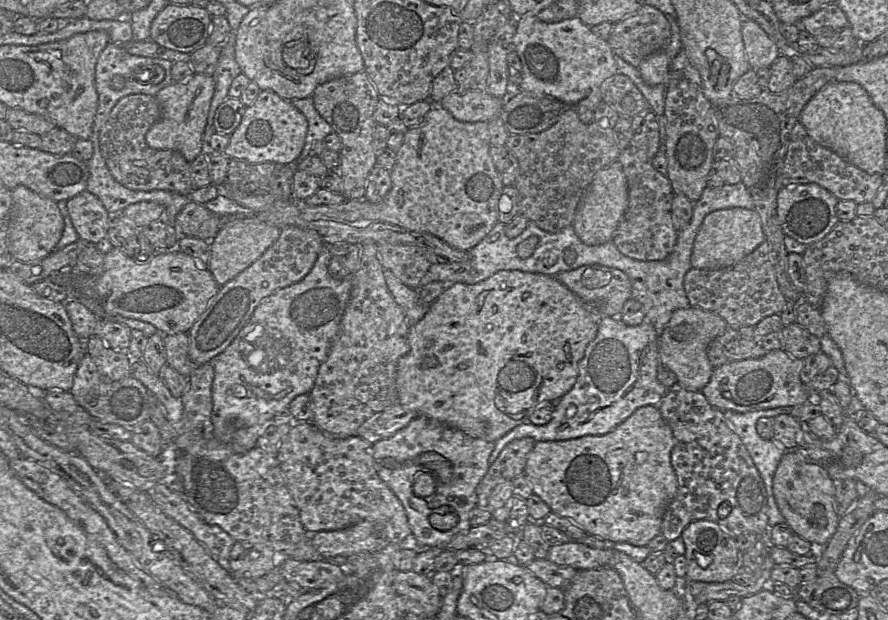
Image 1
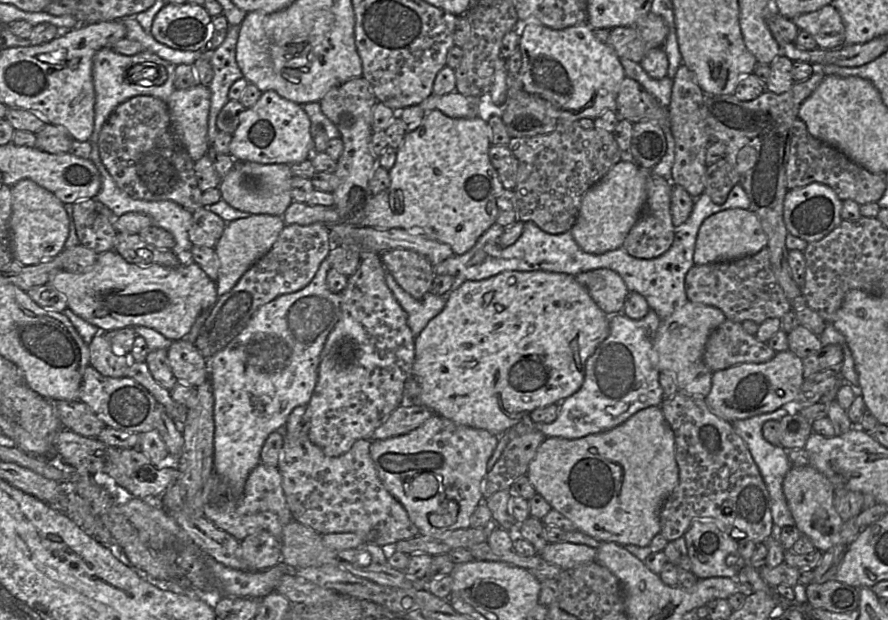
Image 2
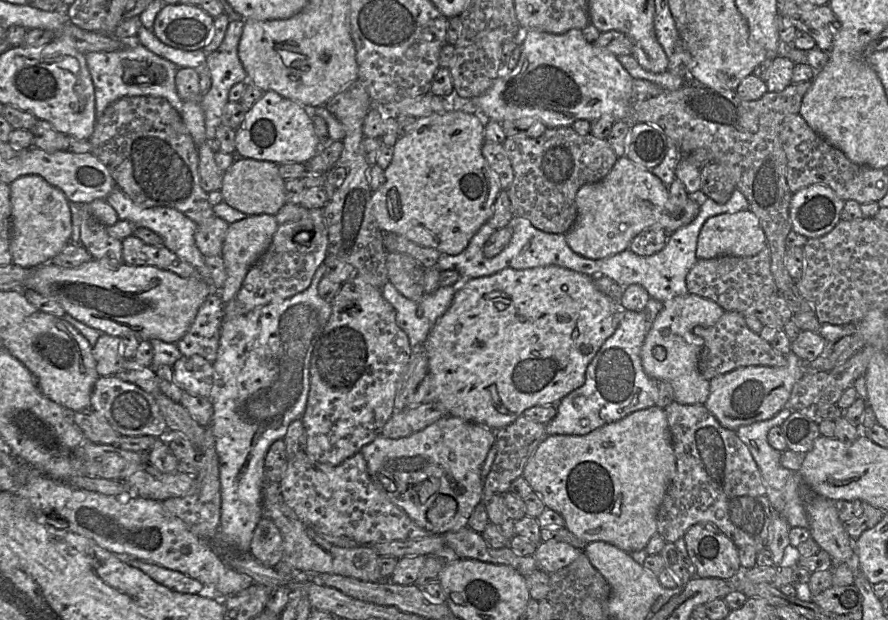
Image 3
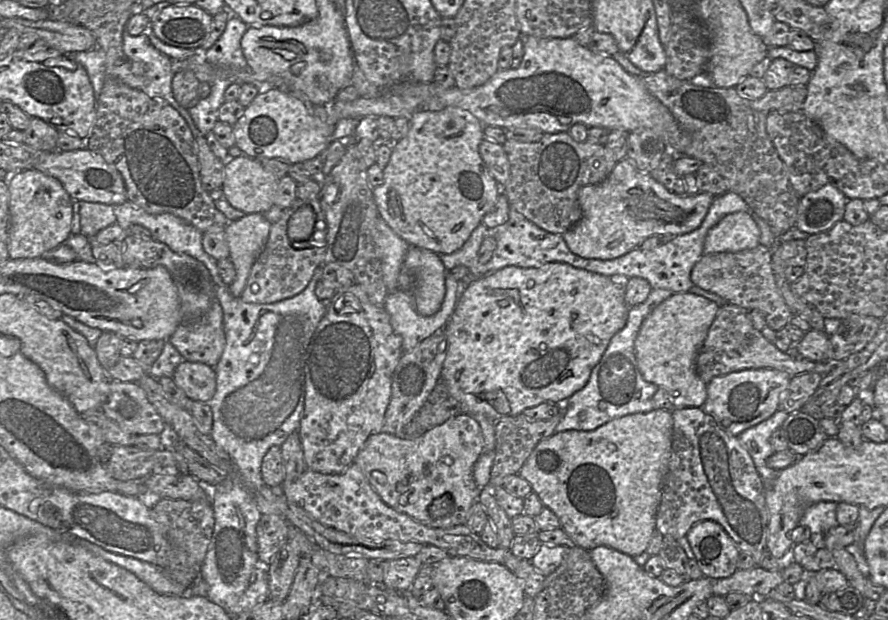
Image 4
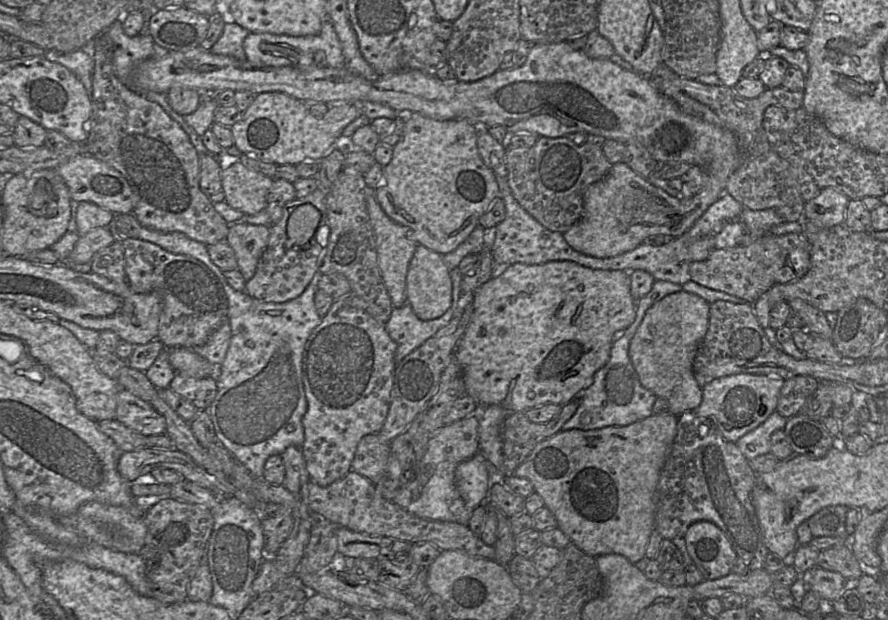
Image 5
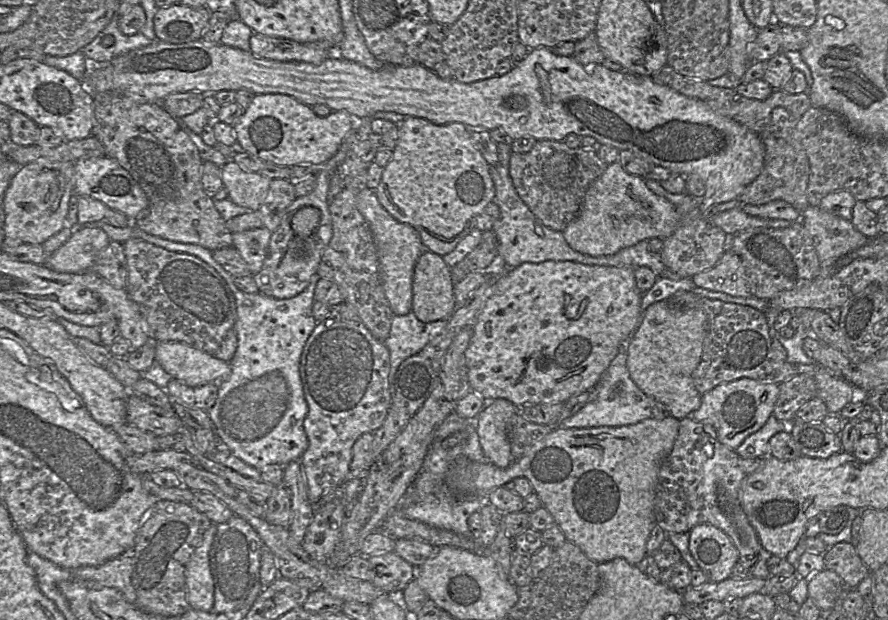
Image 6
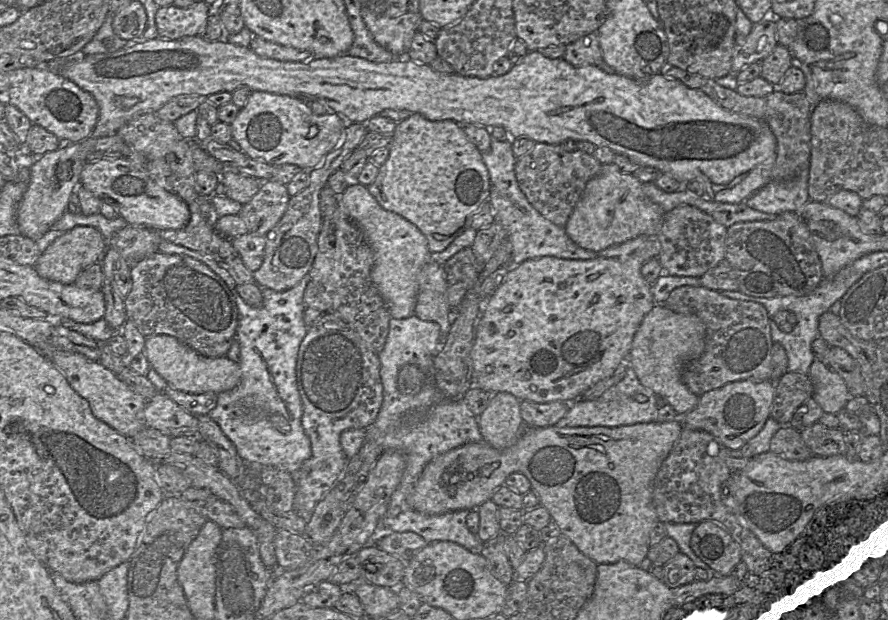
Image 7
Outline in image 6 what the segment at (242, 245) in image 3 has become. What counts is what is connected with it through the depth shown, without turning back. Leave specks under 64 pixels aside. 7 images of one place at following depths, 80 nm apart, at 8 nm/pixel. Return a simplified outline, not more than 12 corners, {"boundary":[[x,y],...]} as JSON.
{"boundary":[[265,227],[232,233],[234,247],[255,275],[268,251]]}

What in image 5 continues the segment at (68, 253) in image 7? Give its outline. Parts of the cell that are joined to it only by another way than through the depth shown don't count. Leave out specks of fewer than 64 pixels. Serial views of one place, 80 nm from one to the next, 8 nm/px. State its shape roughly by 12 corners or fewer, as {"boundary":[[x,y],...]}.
{"boundary":[[108,227],[80,236],[66,263],[91,262],[116,239]]}

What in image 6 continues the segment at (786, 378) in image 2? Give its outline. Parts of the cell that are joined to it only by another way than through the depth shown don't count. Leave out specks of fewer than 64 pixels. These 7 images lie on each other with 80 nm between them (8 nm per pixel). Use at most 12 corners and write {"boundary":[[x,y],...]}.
{"boundary":[[747,377],[689,416],[736,450],[773,414],[778,383]]}

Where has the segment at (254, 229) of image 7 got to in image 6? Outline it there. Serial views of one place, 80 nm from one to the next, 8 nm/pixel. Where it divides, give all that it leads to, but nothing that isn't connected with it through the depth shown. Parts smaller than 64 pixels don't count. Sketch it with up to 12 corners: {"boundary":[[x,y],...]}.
{"boundary":[[272,179],[257,210],[274,231],[295,200],[294,182]]}

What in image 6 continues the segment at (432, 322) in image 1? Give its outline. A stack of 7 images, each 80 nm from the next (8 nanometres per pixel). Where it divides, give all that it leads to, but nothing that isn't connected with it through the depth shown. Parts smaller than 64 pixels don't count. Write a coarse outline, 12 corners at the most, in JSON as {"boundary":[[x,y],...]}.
{"boundary":[[635,268],[495,278],[471,390],[523,407],[594,388],[641,322]]}

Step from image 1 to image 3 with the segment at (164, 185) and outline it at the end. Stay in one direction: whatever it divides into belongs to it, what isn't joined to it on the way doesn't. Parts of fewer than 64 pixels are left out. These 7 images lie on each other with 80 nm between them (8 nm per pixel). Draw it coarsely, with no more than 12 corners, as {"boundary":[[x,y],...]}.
{"boundary":[[125,96],[91,153],[141,207],[215,216],[197,146],[162,97]]}

